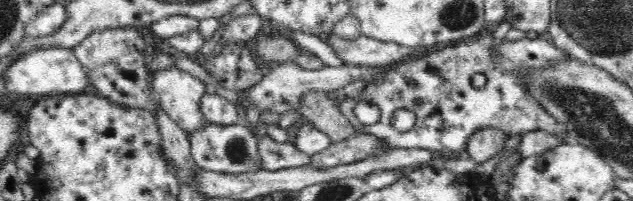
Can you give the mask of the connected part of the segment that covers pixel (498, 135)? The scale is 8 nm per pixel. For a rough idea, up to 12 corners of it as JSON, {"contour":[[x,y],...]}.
{"contour":[[496,128],[474,132],[467,152],[481,164],[498,155],[508,139]]}

